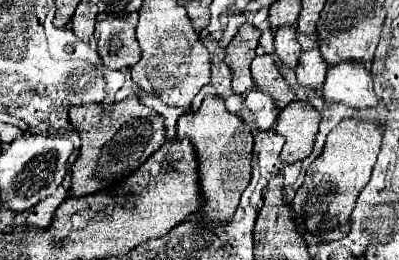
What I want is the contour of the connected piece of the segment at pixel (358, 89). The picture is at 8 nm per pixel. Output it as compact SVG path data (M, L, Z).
M348 60L332 66L326 74L322 92L326 102L342 102L352 108L366 108L378 104L372 74L362 62Z

